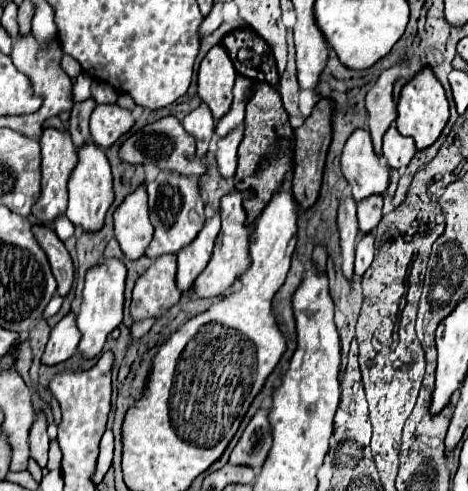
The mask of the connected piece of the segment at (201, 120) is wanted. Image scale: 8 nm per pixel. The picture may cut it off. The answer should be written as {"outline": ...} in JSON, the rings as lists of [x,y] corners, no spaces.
{"outline":[[[199,105],[195,111],[191,111],[185,119],[183,119],[183,127],[189,135],[195,137],[197,143],[197,157],[201,159],[207,149],[209,149],[209,141],[215,129],[215,121],[211,111],[207,109],[207,105]]]}

